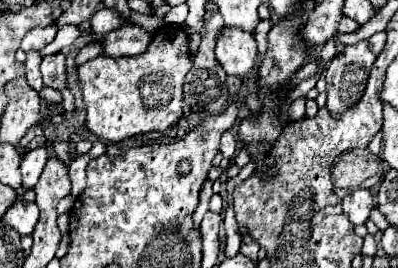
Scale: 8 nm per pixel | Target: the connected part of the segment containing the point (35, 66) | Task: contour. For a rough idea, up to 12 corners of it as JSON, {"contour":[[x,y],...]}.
{"contour":[[28,52],[26,80],[36,92],[44,88],[40,52]]}

